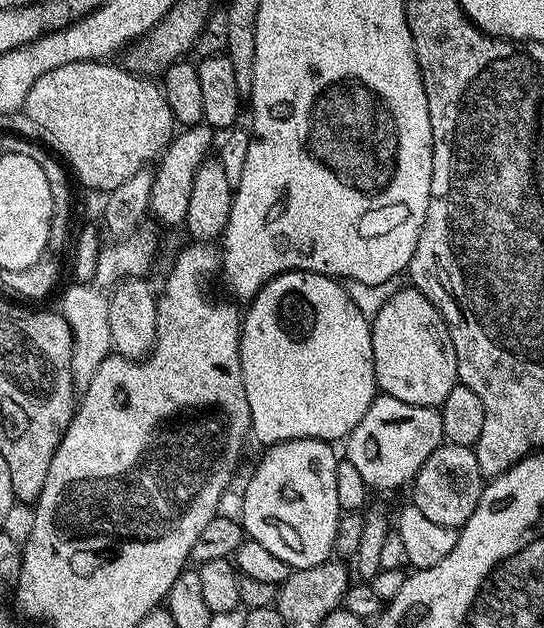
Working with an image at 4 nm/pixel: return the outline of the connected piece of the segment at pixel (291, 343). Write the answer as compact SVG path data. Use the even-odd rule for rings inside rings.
M284 272L274 280L268 280L257 292L257 295L248 301L246 308L249 309L244 309L241 321L241 369L243 370L243 386L247 390L247 406L249 407L252 435L254 437L257 435L262 440L262 445L265 446L295 438L315 438L330 442L344 441L349 432L355 430L355 426L359 426L359 418L363 418L363 414L367 414L373 397L379 392L373 365L370 317L361 313L359 306L355 306L355 302L351 302L344 287L334 277L320 276L314 272Z

